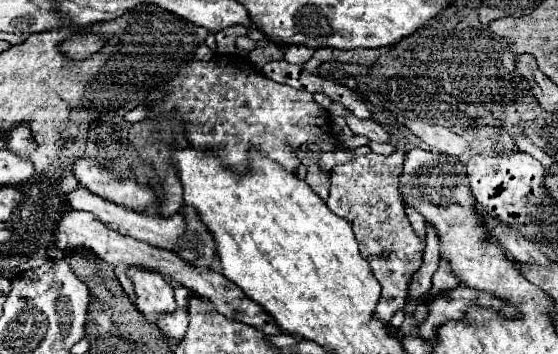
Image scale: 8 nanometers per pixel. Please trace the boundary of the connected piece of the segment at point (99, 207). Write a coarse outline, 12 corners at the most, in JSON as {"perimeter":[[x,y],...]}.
{"perimeter":[[74,189],[68,205],[156,247],[170,249],[184,225]]}

